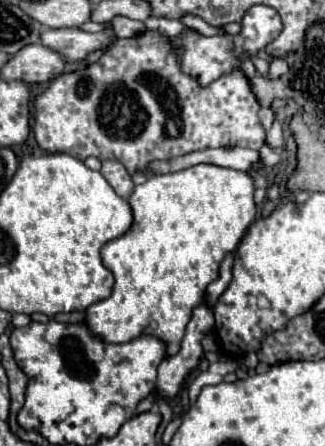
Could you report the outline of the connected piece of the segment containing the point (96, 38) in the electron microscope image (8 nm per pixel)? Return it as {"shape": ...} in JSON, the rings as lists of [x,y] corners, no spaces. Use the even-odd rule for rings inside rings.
{"shape":[[[45,28],[41,32],[41,44],[55,50],[57,54],[61,54],[67,62],[83,60],[83,58],[87,58],[89,52],[109,46],[109,44],[113,44],[113,40],[115,40],[115,36],[111,30],[101,30],[97,34],[89,34],[79,28],[59,28],[59,30]]]}

